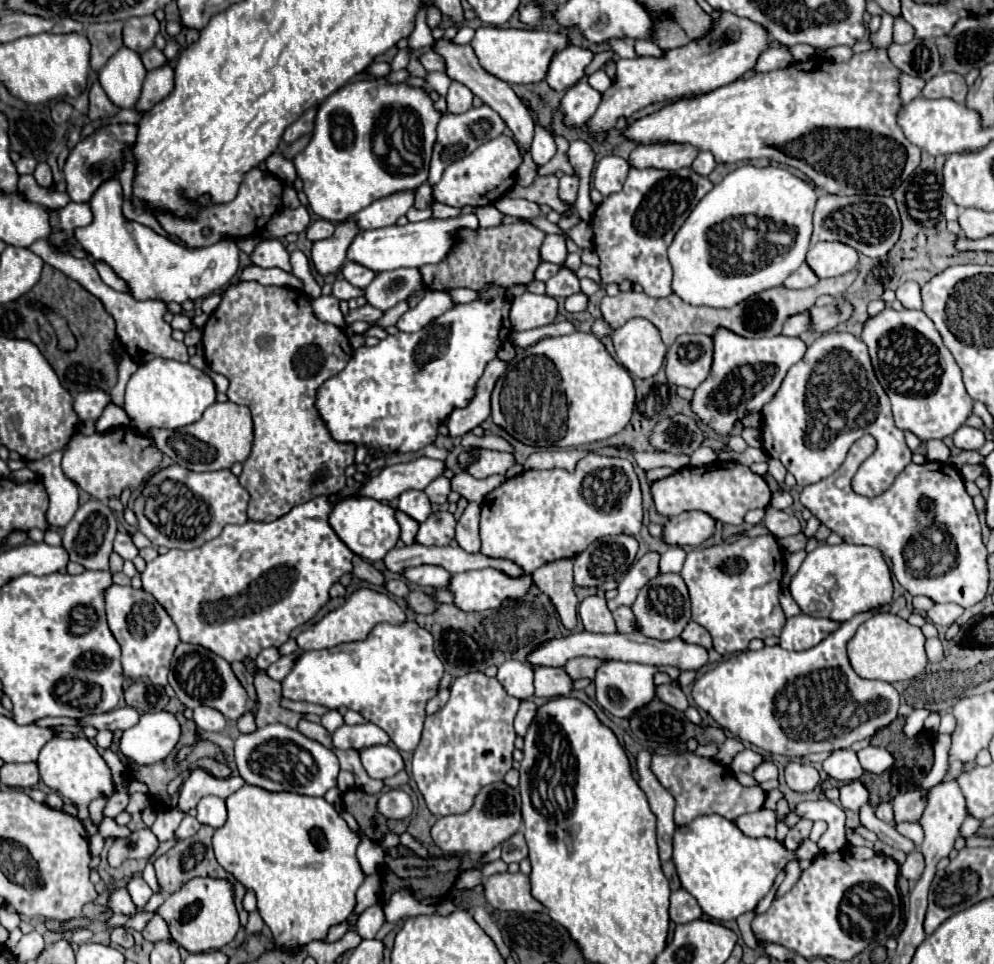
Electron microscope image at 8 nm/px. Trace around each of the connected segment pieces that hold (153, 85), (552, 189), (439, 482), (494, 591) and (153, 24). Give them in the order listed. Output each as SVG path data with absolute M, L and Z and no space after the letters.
M169 64L147 72L139 102L135 104L135 110L147 112L151 106L155 106L159 100L163 100L171 90L173 90L173 68Z
M535 176L533 184L529 187L515 186L514 184L507 192L507 196L510 198L524 198L537 204L547 204L551 206L555 212L563 212L565 210L565 204L559 200L557 196L557 178L555 176Z
M445 476L435 478L435 480L425 488L425 494L429 496L431 502L435 502L435 504L445 504L445 502L447 502L447 496L451 494L451 480L445 478Z
M491 568L453 574L451 580L455 606L465 612L499 608L507 598L523 598L531 586L535 586L531 574L523 574L523 578L507 578L501 570Z
M155 16L129 18L123 24L123 44L141 54L155 44L157 32L159 32L159 20Z

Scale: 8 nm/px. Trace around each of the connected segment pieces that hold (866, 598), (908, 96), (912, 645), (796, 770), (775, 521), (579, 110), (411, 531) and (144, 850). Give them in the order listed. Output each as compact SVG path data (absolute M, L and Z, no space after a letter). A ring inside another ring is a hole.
M819 544L803 560L799 572L793 576L789 584L789 590L805 614L825 616L839 622L847 622L849 618L853 618L863 610L885 606L891 602L893 596L891 570L883 554L871 546L855 546L855 544L839 544L839 546ZM813 602L821 602L823 608L811 608Z
M901 74L899 84L901 84L901 92L899 92L899 96L901 96L903 104L907 104L907 102L913 102L915 98L921 96L923 86L925 86L925 80L915 78L915 76L909 76L909 74Z
M881 612L857 628L855 636L847 644L847 652L853 670L861 678L899 682L899 680L911 680L925 670L927 656L923 644L925 644L925 636L917 626L911 626L907 620L895 614Z
M789 762L785 766L785 780L795 792L811 792L819 784L819 772L811 764Z
M773 508L767 510L765 526L767 526L767 528L773 532L773 536L777 536L777 538L793 536L793 534L799 534L799 532L801 532L801 522L799 522L795 516L789 516L789 514L779 512L779 510L773 510Z
M587 80L577 82L561 98L563 124L567 124L569 128L581 128L595 114L599 102L601 102L601 94L597 90L593 90L587 84Z
M395 510L395 518L397 518L399 526L401 526L401 540L403 540L405 544L413 544L413 542L415 542L415 534L417 534L419 524L417 524L411 516L403 514L401 510Z
M149 828L131 832L131 836L127 840L131 844L127 850L127 858L149 858L155 852L155 848L159 846L155 834Z

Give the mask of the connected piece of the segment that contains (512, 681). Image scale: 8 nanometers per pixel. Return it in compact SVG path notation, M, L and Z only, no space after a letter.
M507 660L499 666L497 680L505 686L509 696L515 696L519 700L533 698L533 668L529 664Z

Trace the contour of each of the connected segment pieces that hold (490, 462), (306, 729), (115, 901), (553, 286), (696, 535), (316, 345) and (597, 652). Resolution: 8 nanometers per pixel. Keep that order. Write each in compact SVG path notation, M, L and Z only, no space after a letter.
M479 450L479 460L473 462L469 454L459 456L461 466L465 466L465 472L469 472L473 478L489 478L493 474L505 476L509 468L515 466L515 458L511 452L493 452L493 450Z
M301 720L299 726L297 726L297 730L299 730L301 734L305 734L307 738L317 740L317 742L321 742L323 746L331 748L331 734L329 734L321 724L315 724L315 722L309 722L309 720Z
M113 888L109 892L109 902L107 906L115 912L115 914L135 914L135 904L131 902L129 894L125 892L125 888Z
M561 266L559 272L547 280L547 294L553 298L559 298L559 296L567 298L579 292L581 292L579 278L573 270L567 270L567 266Z
M683 512L669 518L663 528L663 540L671 546L699 546L713 536L715 520L705 512Z
M239 282L239 284L231 284L223 290L223 300L219 304L219 308L209 316L207 324L203 326L203 348L205 348L205 360L207 360L207 366L209 370L217 372L217 374L223 374L227 380L229 380L229 390L227 390L227 396L231 402L235 404L243 404L251 410L253 414L253 424L255 424L255 440L253 440L253 450L249 454L249 458L245 460L243 464L243 472L239 476L239 482L241 486L249 492L251 500L249 500L249 520L253 522L273 522L275 518L281 518L283 514L287 514L287 510L303 504L303 502L309 502L313 500L313 488L317 484L317 476L323 474L325 478L321 480L321 496L323 494L333 494L333 492L339 492L341 488L345 488L345 468L353 464L353 456L355 456L355 446L353 444L339 444L335 440L331 440L325 424L319 420L317 412L315 412L315 392L317 388L331 376L335 376L337 372L341 372L349 358L351 358L351 350L349 350L349 338L345 336L345 332L339 328L339 326L331 326L331 324L325 324L325 322L319 322L311 310L311 300L309 296L303 292L303 290L295 290L295 288L283 288L283 286L263 286L259 282Z
M579 632L579 634L569 634L569 636L541 644L537 650L533 650L529 654L529 662L537 664L537 666L563 666L569 658L575 658L575 656L629 660L629 662L641 662L641 664L653 664L653 666L675 666L679 670L695 670L695 672L699 672L709 658L709 654L703 646L691 646L689 642L683 642L681 638L661 642L661 640L647 638L641 632L631 632L631 634Z

